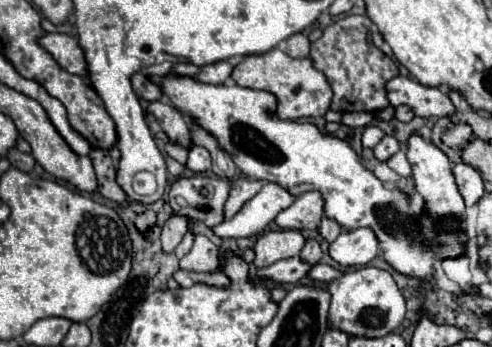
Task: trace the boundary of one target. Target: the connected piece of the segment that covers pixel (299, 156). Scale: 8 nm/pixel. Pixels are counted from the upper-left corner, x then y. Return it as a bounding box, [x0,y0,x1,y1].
[151,76,469,278]

